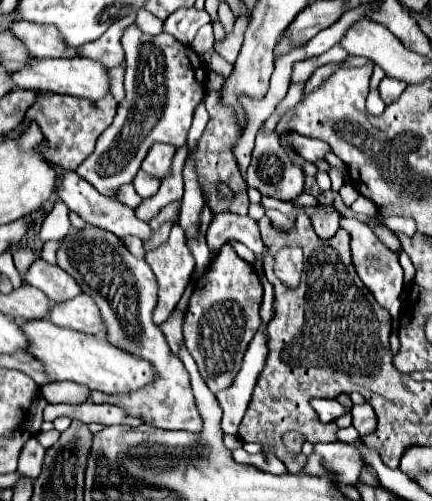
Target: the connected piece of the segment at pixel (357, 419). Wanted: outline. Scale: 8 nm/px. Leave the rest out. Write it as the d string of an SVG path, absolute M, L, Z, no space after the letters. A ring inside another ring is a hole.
M364 403L364 405L354 405L350 413L354 419L352 426L358 431L358 439L360 439L360 441L362 441L366 435L370 435L370 433L376 431L376 413L374 413L374 409L372 409L368 403Z

